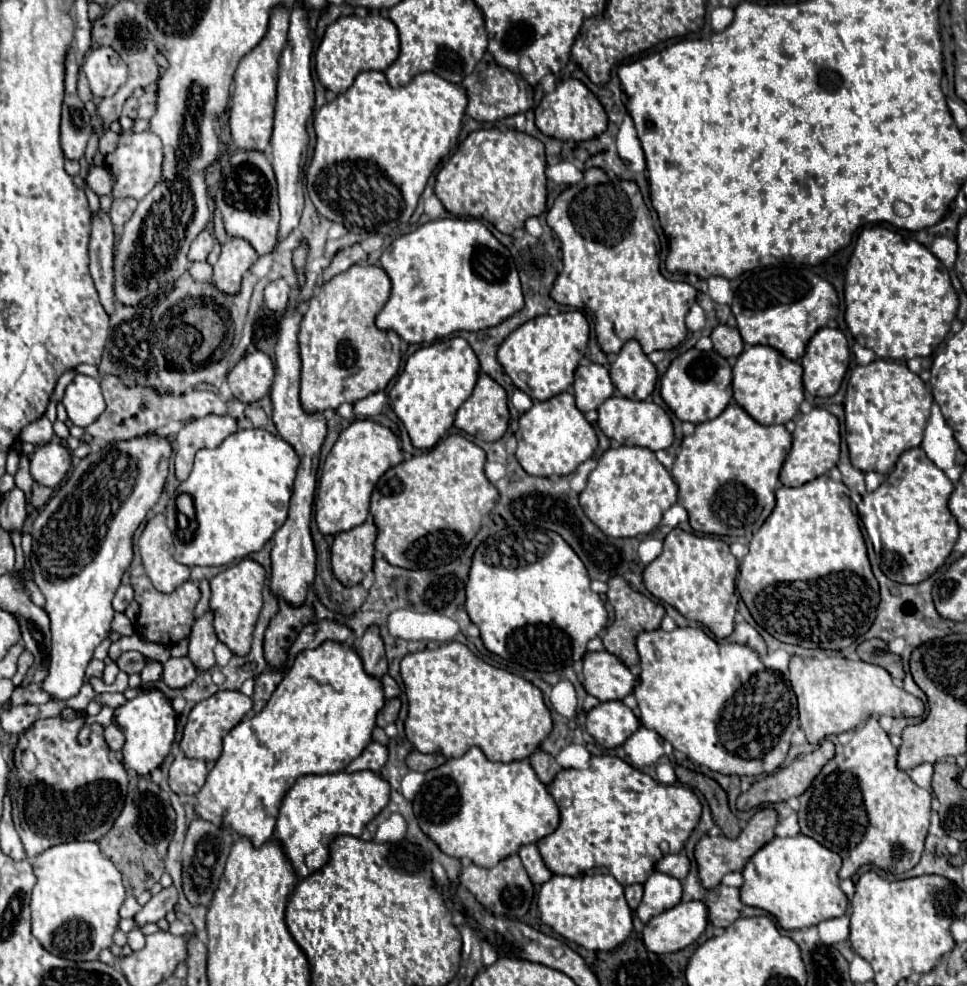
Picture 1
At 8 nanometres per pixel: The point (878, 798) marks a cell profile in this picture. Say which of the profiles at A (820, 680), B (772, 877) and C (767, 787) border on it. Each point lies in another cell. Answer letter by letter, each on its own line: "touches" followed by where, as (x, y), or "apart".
A: touches (853, 734)
B: touches (827, 848)
C: touches (815, 777)

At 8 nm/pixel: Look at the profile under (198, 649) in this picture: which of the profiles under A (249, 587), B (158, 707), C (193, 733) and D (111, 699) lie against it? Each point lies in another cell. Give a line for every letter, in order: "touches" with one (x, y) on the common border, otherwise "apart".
A: touches (213, 625)
B: apart
C: apart
D: apart

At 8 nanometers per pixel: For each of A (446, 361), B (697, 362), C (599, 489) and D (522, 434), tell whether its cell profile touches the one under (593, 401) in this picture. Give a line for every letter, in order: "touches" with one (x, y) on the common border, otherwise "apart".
A: apart
B: apart
C: apart
D: touches (575, 403)

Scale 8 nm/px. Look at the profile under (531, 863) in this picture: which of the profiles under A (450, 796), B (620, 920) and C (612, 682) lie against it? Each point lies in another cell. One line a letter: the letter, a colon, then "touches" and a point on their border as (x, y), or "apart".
A: touches (525, 844)
B: touches (545, 881)
C: apart

